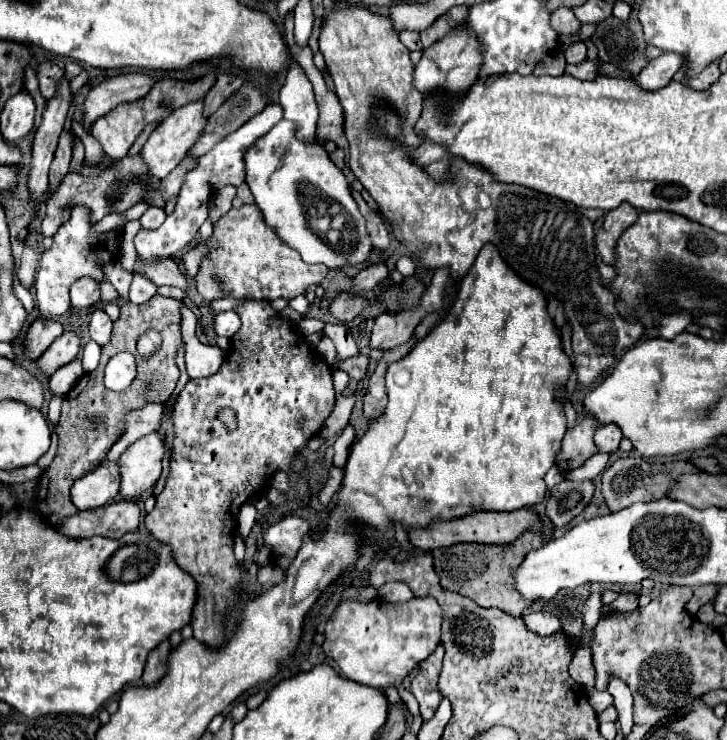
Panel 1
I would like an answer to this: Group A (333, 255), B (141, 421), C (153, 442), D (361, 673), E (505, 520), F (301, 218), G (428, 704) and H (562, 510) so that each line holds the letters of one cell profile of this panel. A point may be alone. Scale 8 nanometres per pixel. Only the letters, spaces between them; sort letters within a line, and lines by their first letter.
A F
B
C
D
E
G
H

